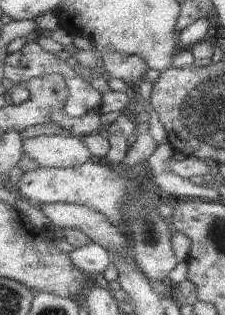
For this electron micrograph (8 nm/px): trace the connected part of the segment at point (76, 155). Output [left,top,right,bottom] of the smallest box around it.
[24,132,92,168]

